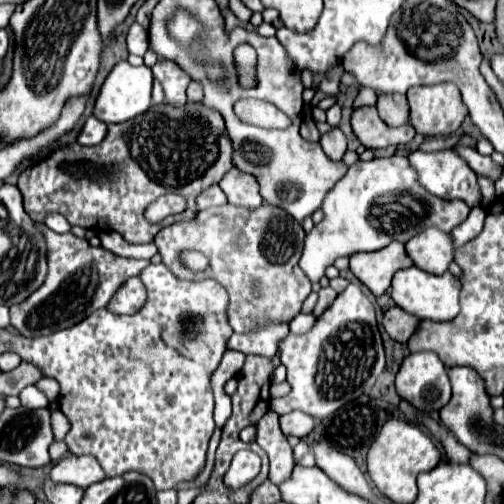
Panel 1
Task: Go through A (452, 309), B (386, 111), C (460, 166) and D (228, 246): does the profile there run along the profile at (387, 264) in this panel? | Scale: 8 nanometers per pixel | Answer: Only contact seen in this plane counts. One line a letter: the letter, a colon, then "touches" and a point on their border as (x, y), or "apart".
A: touches (396, 271)
B: apart
C: apart
D: apart

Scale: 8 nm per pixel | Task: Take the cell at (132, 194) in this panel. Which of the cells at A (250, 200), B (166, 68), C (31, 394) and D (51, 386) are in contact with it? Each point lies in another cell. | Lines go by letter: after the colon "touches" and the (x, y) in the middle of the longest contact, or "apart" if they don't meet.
A: touches (224, 173)
B: touches (175, 104)
C: apart
D: apart

